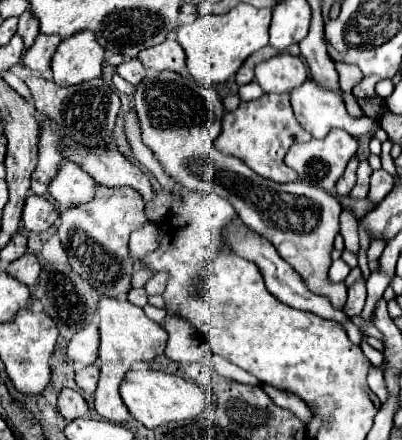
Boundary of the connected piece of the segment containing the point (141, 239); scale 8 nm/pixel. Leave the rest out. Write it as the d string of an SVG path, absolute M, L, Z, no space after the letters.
M148 222L140 230L132 232L132 236L130 236L130 254L134 256L134 260L142 260L144 256L154 252L156 248L158 248L158 228L152 222Z

